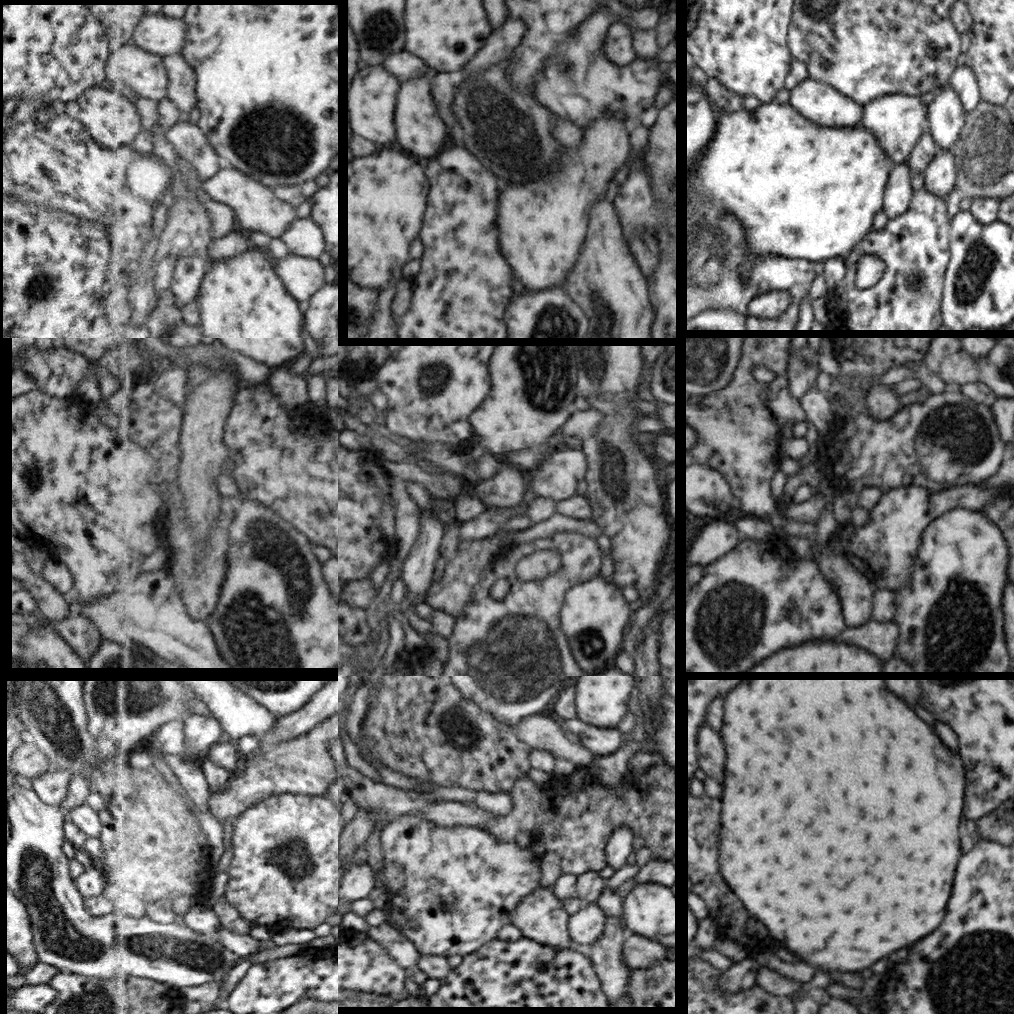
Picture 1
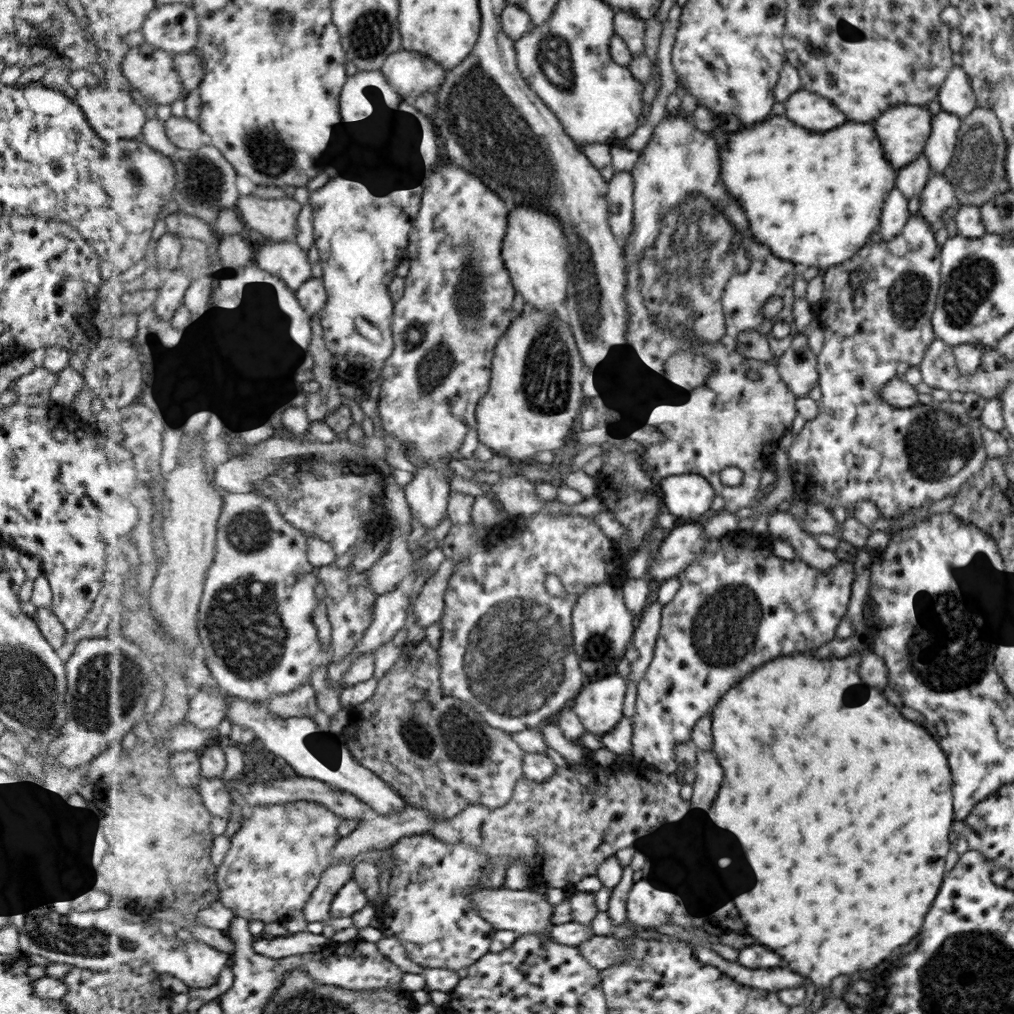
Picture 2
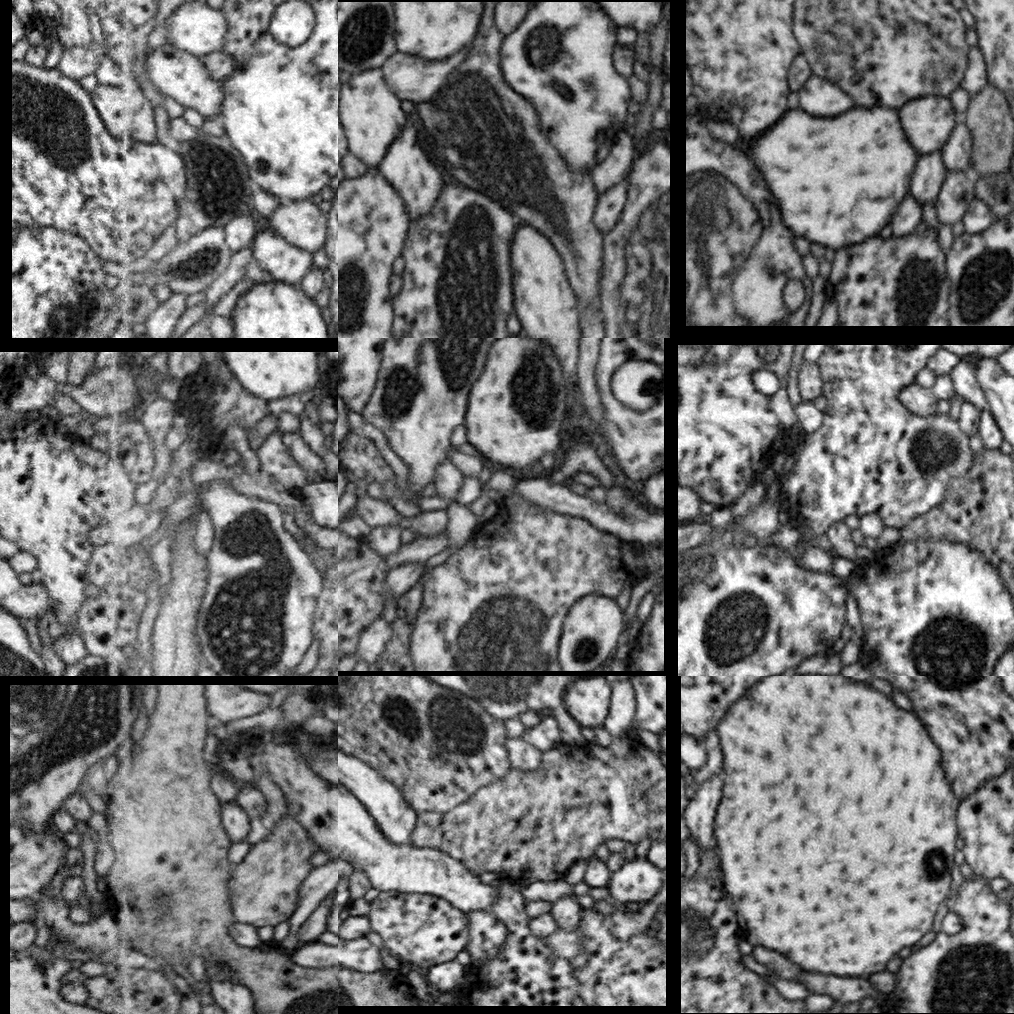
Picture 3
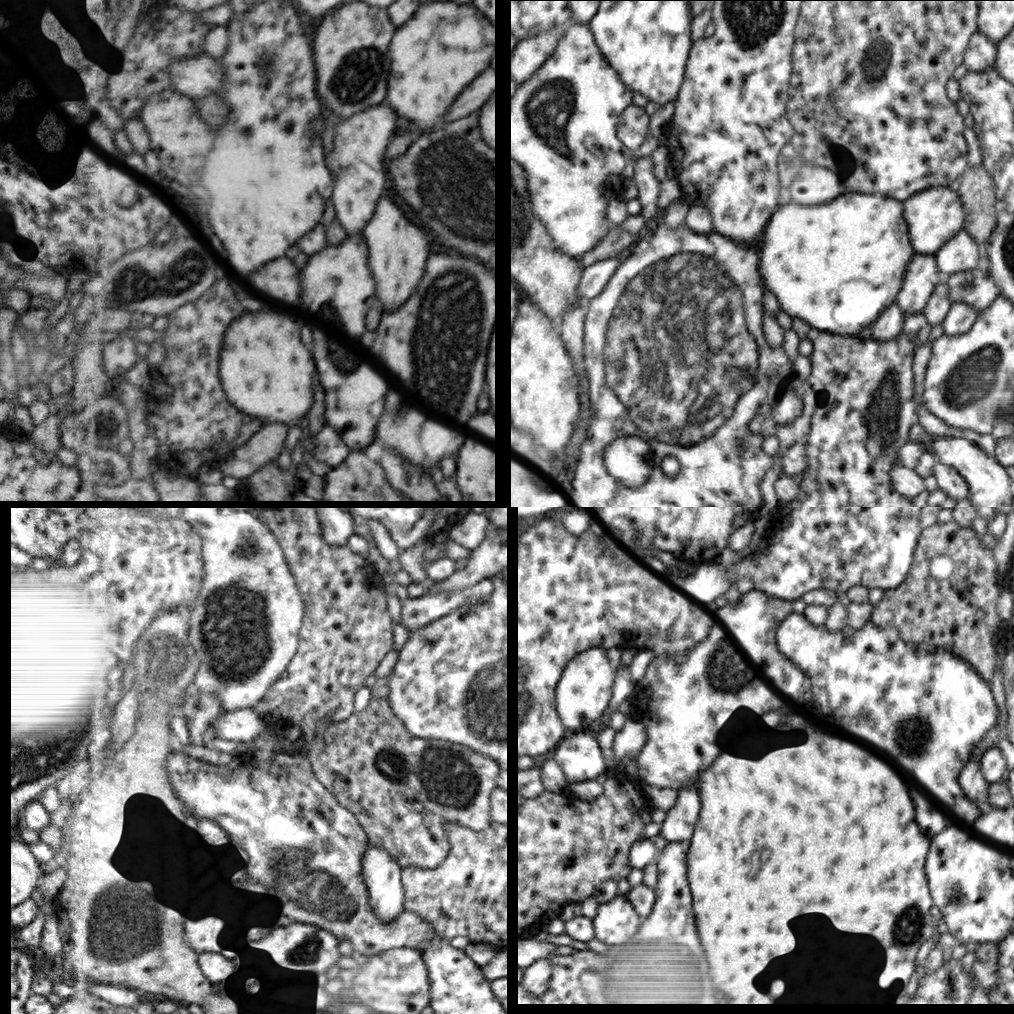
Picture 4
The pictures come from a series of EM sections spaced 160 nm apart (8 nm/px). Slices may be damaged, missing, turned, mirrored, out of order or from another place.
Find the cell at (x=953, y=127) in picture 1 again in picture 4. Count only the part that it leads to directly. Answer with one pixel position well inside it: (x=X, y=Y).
(x=962, y=253)

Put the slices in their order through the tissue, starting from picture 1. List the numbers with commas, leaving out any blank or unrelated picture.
1, 2, 3, 4

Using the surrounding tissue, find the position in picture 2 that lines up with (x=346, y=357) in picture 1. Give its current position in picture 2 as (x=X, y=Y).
(x=348, y=349)

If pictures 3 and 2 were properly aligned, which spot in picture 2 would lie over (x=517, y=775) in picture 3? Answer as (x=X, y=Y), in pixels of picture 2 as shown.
(x=528, y=784)

